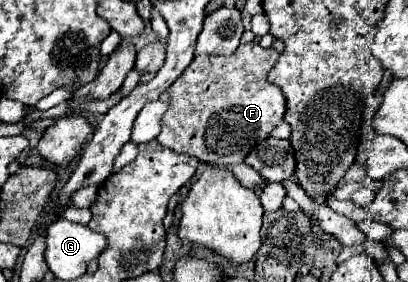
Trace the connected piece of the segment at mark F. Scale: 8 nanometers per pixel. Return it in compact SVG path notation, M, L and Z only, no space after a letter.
M256 41L240 45L232 55L194 57L188 71L168 89L170 107L162 119L158 143L204 163L242 163L256 143L264 141L284 119L284 95L266 81L278 57L274 47L264 49Z

